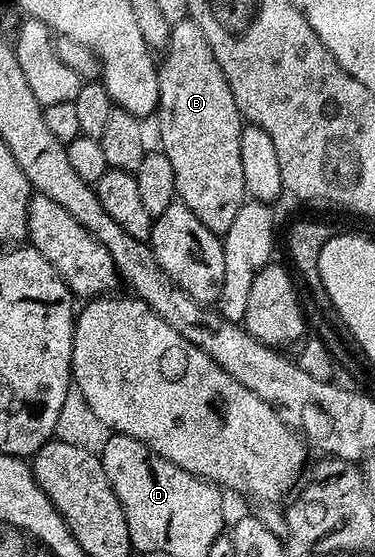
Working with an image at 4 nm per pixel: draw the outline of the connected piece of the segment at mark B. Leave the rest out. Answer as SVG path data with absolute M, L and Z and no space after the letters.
M189 16L179 18L170 27L170 39L164 53L161 55L160 65L158 66L158 87L160 88L158 109L156 111L158 138L162 141L160 143L162 153L166 154L168 161L172 163L172 176L176 176L177 201L183 202L196 215L196 220L200 220L200 224L204 224L204 228L208 228L213 234L223 236L228 232L228 228L231 227L232 220L236 217L236 212L240 210L242 204L248 198L246 185L244 184L244 167L240 165L240 136L242 135L244 119L242 113L236 108L236 100L232 100L232 88L228 88L228 80L224 80L224 72L220 72L220 64L216 64L216 56L212 56L212 48L208 44L200 24L193 22Z

